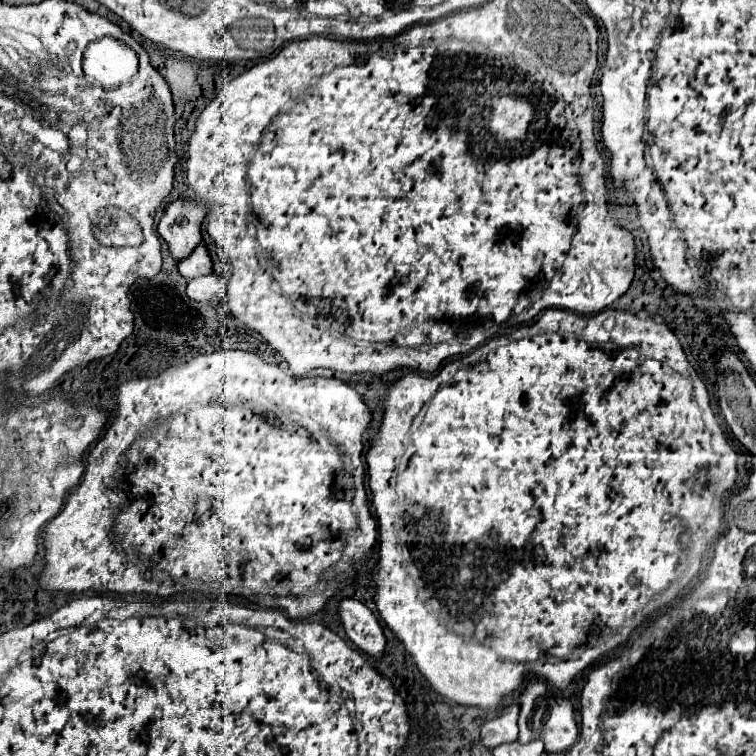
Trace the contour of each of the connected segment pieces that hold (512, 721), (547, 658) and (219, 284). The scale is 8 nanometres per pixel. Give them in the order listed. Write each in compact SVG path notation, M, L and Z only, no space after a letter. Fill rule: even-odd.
M518 703L510 705L504 713L486 721L482 727L482 745L488 749L510 741L518 741Z
M546 309L532 325L520 325L509 335L490 339L488 343L476 347L472 353L453 359L432 377L418 373L402 375L390 385L390 389L386 389L382 411L384 413L380 427L372 437L370 449L366 453L368 487L372 493L376 519L380 523L380 553L372 571L372 581L376 585L376 607L378 611L382 609L380 617L404 643L404 649L412 655L418 671L428 679L436 693L458 705L478 707L488 713L498 711L504 697L520 691L530 681L526 677L540 677L540 681L546 681L554 689L564 691L580 671L584 671L604 653L612 652L626 643L630 632L652 612L675 600L680 591L699 574L703 553L709 550L710 543L720 537L724 494L734 487L738 475L738 453L734 453L712 410L711 397L705 383L688 363L676 333L668 327L666 321L656 319L654 315L642 319L636 313L626 311L576 315L562 309ZM606 319L614 319L614 327L610 331L604 327ZM450 375L454 383L440 387L450 379ZM710 465L712 479L716 481L716 493L714 485L710 483Z
M208 273L208 277L196 277L194 281L188 281L188 297L194 301L210 301L220 289L224 289L226 281L220 279L216 273Z

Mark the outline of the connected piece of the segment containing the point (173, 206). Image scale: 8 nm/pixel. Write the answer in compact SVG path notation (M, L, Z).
M178 197L164 207L162 219L158 223L158 235L168 243L170 255L176 261L184 259L194 245L202 241L200 225L206 213L206 205L184 197Z

